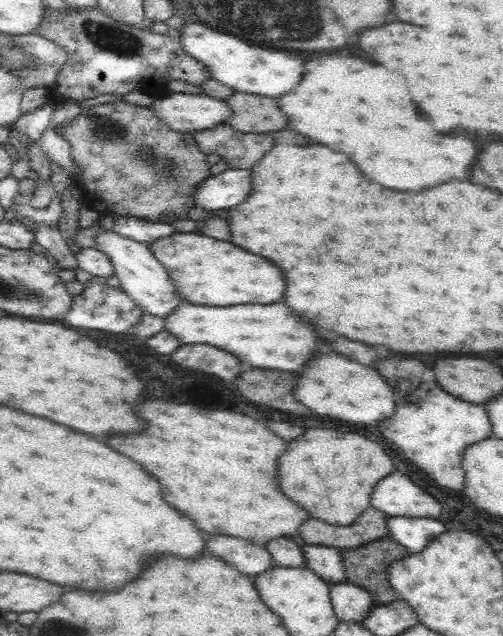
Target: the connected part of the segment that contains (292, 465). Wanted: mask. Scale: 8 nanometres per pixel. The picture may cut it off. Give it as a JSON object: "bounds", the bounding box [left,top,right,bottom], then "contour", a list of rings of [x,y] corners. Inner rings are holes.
{"bounds":[278,429,392,527],"contour":[[[306,429],[306,443],[292,443],[278,455],[278,491],[302,505],[314,519],[344,527],[368,507],[368,495],[378,479],[392,471],[390,457],[366,437],[334,429]]]}

